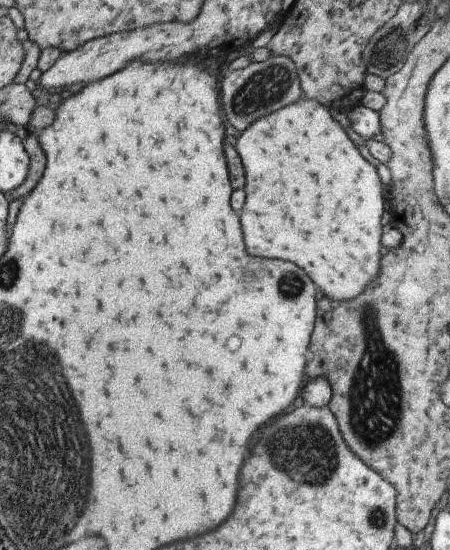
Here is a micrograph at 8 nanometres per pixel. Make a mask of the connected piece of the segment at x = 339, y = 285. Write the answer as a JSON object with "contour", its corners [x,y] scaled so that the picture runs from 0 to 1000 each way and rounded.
{"contour":[[[676,173],[658,184],[591,209],[578,213],[573,220],[564,220],[560,227],[551,227],[538,245],[524,253],[524,278],[533,282],[538,304],[542,304],[542,318],[547,318],[547,336],[542,336],[542,373],[533,384],[533,413],[538,413],[538,427],[542,427],[542,445],[547,445],[547,460],[556,464],[573,464],[573,467],[600,467],[600,471],[631,471],[631,475],[649,475],[658,478],[667,489],[680,493],[680,500],[698,511],[698,518],[729,540],[747,547],[764,547],[796,538],[796,533],[809,525],[809,518],[840,500],[840,471],[844,471],[844,395],[849,395],[849,340],[844,340],[844,325],[836,318],[836,307],[804,289],[804,282],[796,278],[796,271],[787,267],[787,260],[769,249],[764,235],[733,213],[738,205],[727,200],[707,182],[698,178],[680,178]]]}

